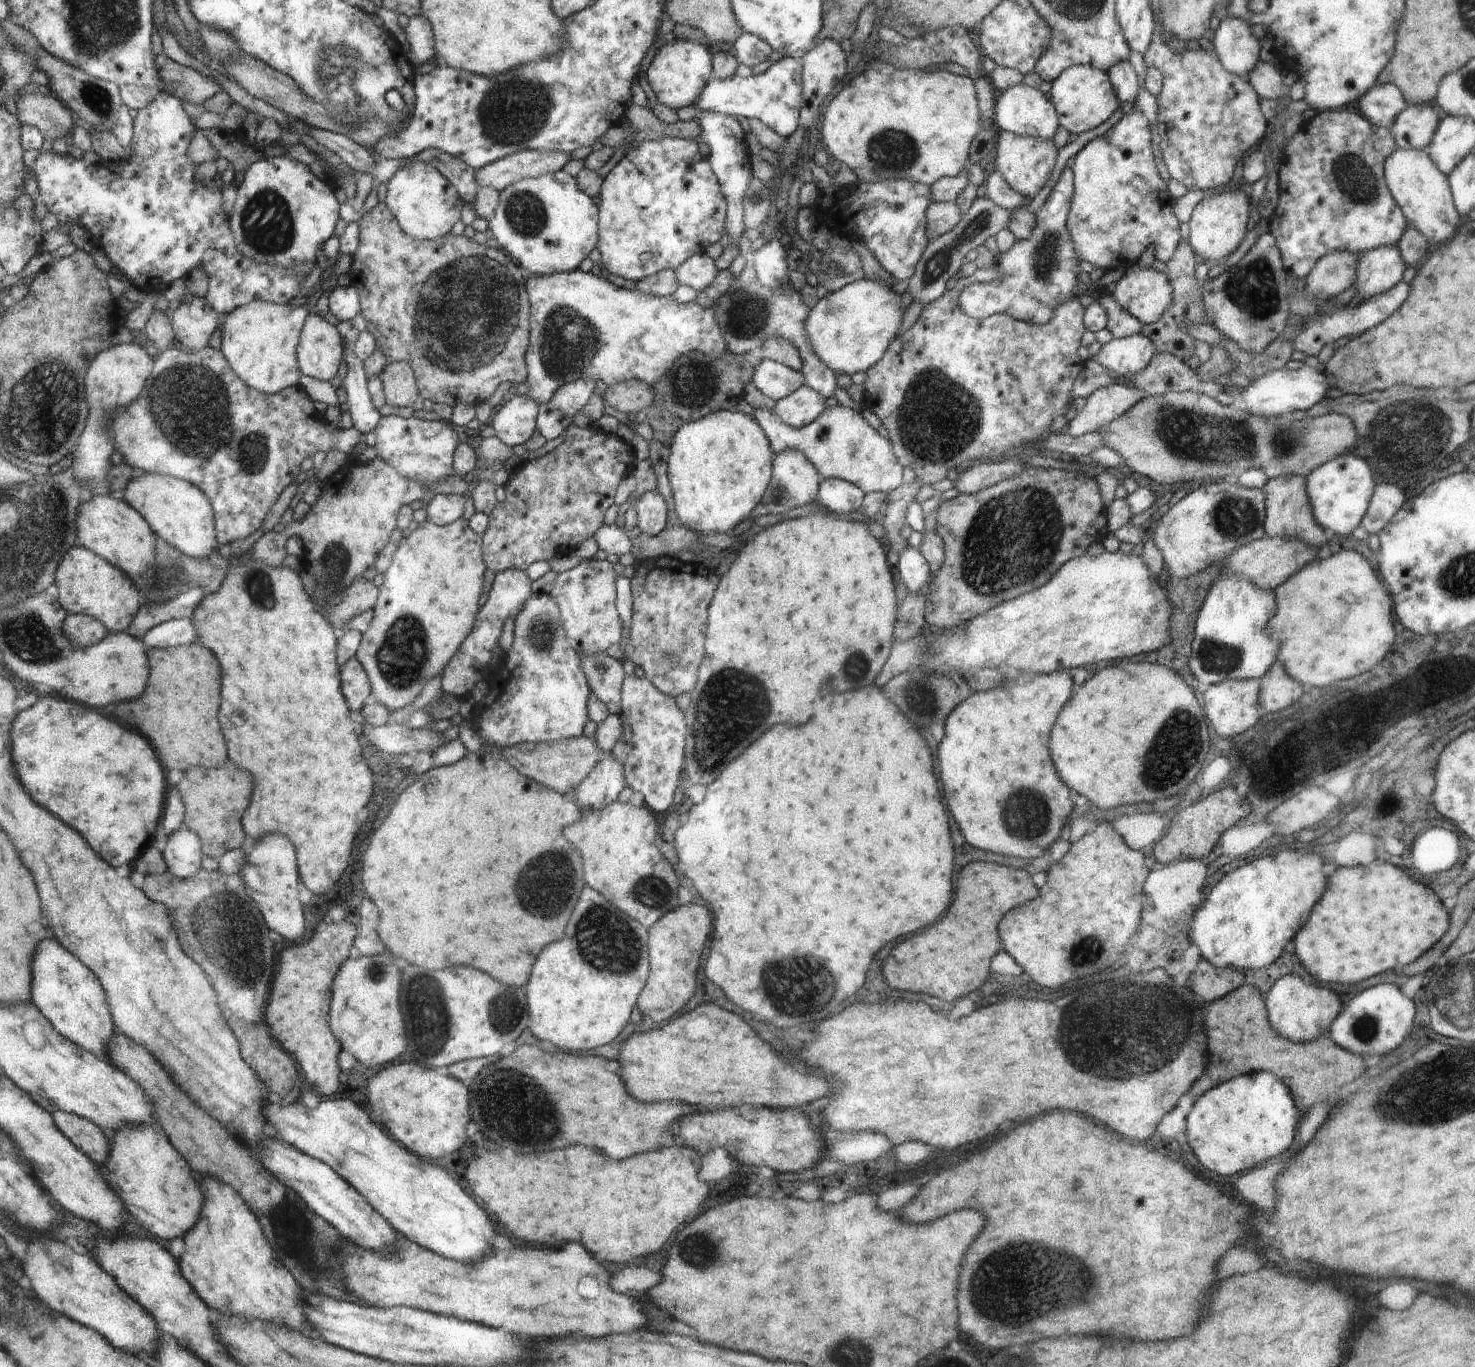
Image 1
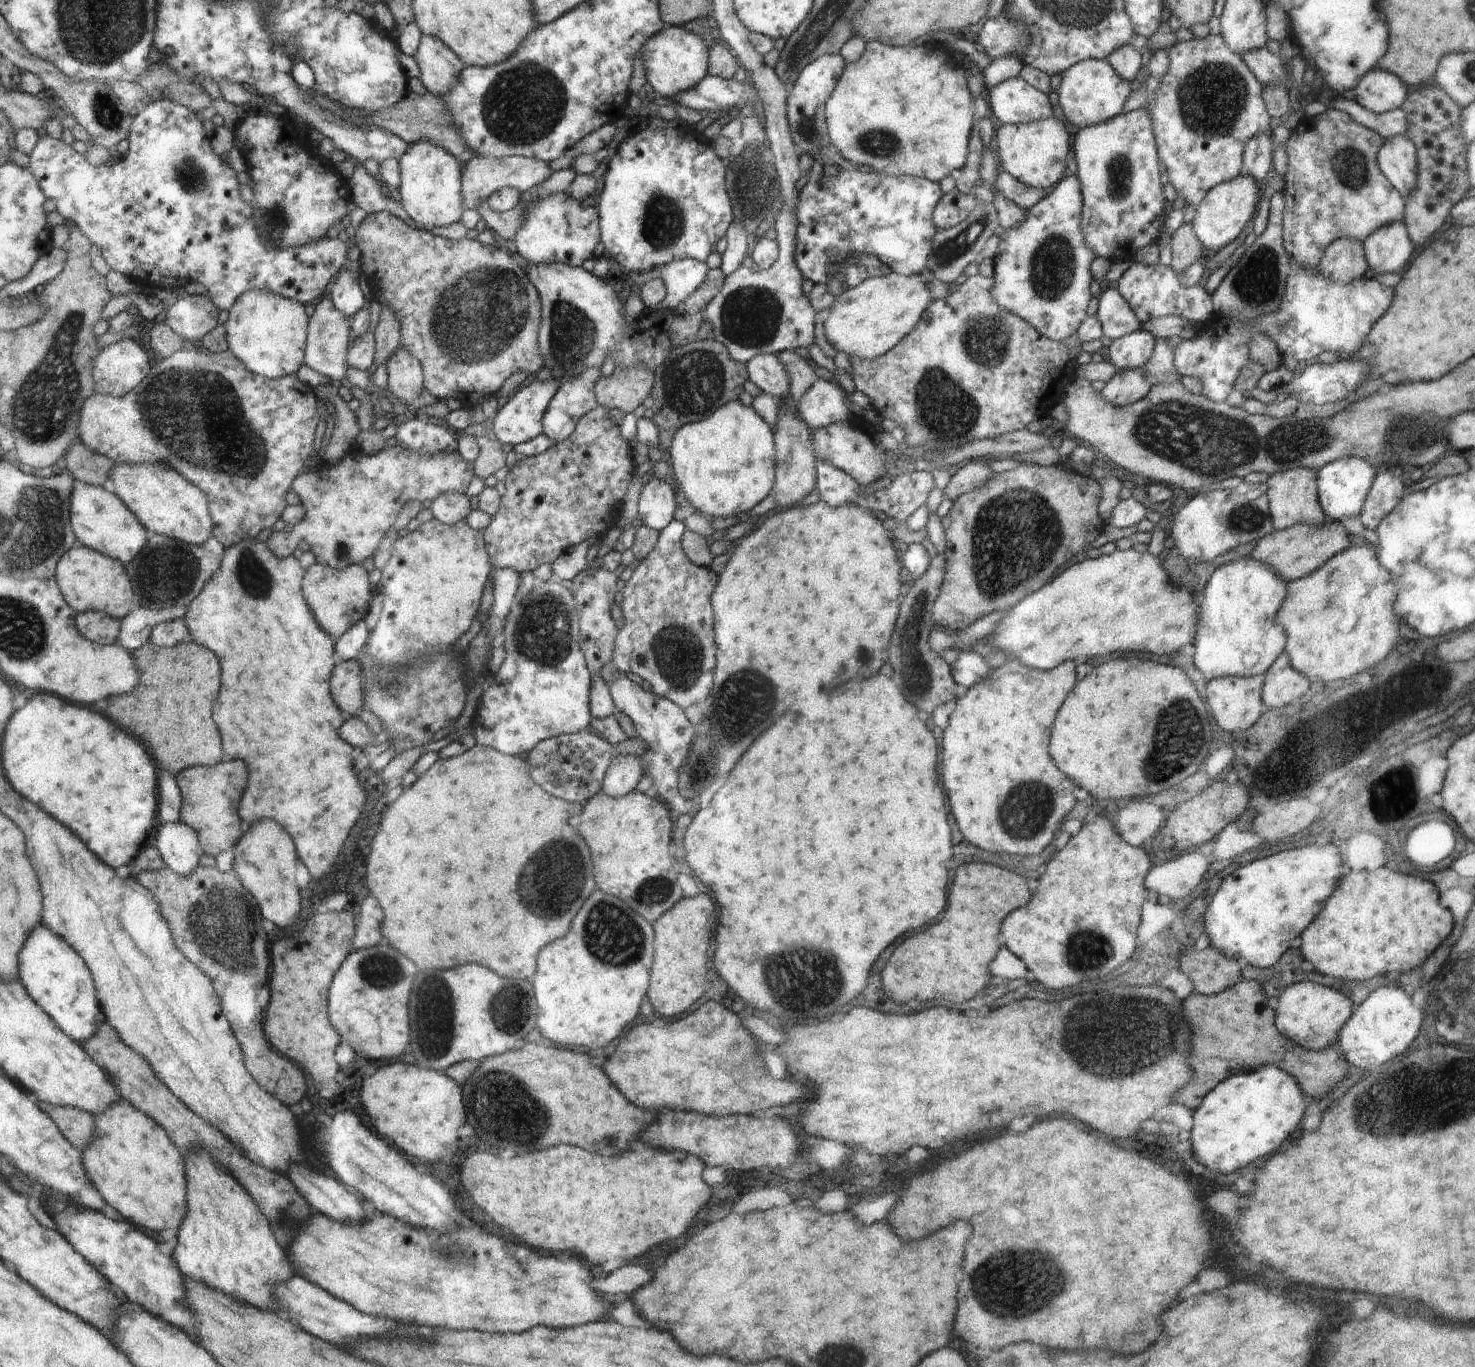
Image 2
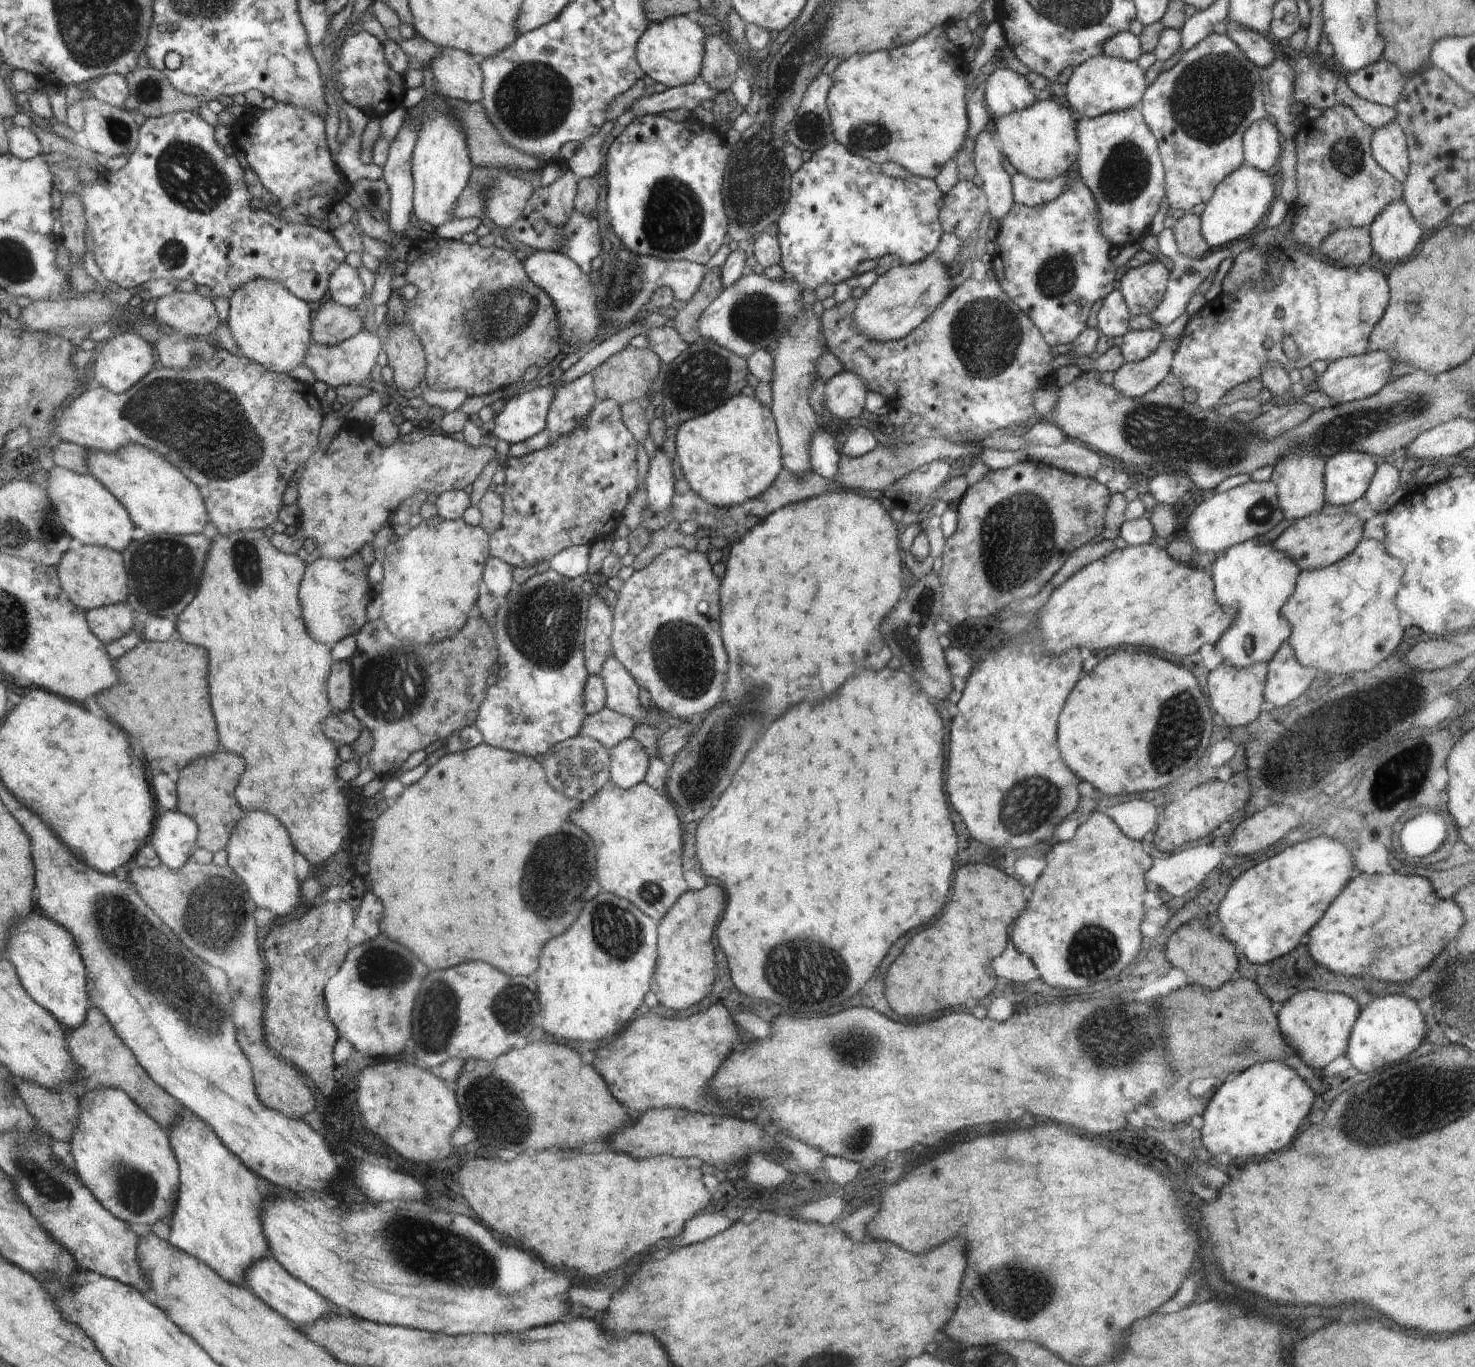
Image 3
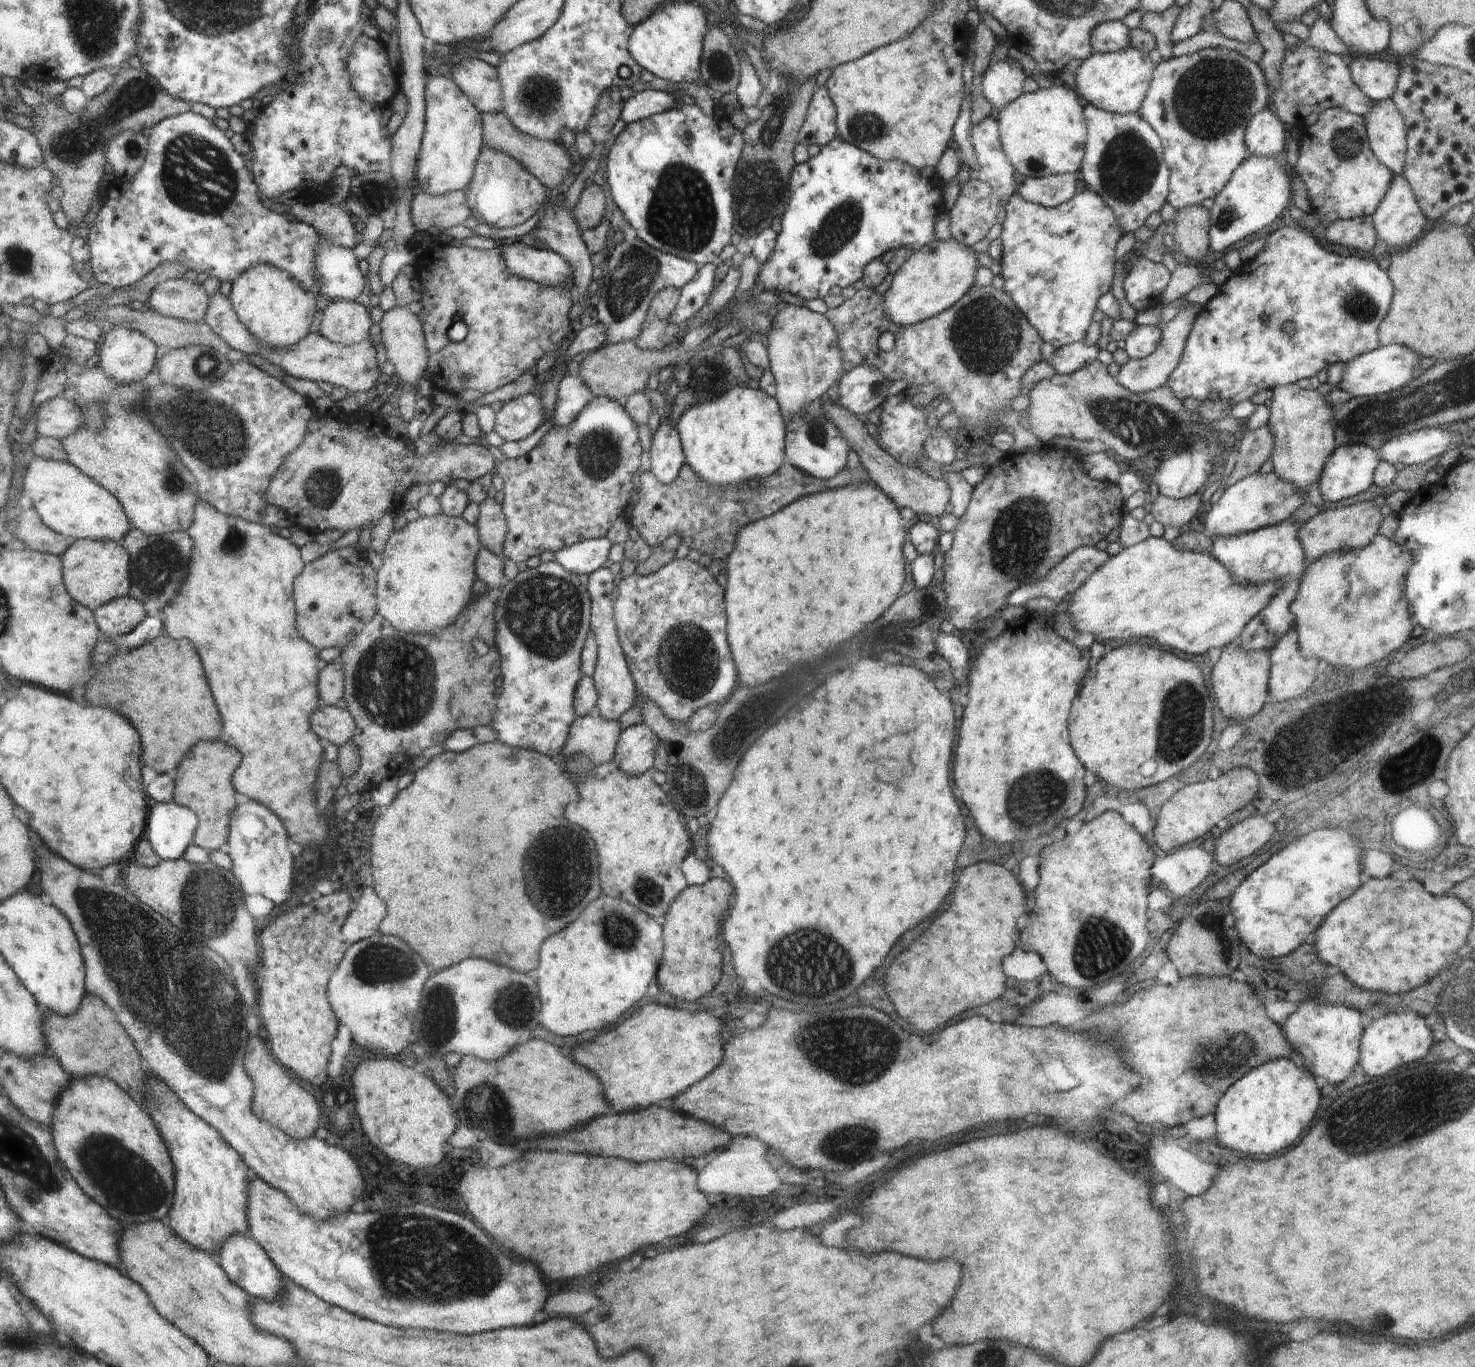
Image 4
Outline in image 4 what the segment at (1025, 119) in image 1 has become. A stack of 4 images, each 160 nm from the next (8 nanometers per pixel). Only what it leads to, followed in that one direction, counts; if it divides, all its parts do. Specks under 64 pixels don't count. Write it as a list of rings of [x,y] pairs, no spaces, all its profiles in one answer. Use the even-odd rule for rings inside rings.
[[[1014,57],[988,65],[982,79],[984,96],[995,111],[1004,108],[1023,92],[1026,72],[1014,61]]]

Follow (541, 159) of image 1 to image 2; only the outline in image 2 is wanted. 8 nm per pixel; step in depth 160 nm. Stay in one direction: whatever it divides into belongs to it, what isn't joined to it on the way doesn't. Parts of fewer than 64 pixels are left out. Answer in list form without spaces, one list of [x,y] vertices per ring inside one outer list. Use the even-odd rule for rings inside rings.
[[[520,155],[500,157],[480,157],[474,156],[469,161],[463,163],[464,173],[464,205],[467,209],[479,210],[483,201],[487,200],[491,194],[503,188],[517,188],[522,194],[541,182],[548,180],[553,173],[547,162]]]

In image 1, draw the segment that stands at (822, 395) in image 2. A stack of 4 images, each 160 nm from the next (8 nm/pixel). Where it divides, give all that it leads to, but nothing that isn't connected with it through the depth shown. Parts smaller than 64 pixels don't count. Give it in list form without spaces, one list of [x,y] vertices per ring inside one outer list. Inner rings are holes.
[[[804,385],[789,396],[776,401],[772,414],[792,428],[803,428],[814,422],[826,409],[826,399]]]

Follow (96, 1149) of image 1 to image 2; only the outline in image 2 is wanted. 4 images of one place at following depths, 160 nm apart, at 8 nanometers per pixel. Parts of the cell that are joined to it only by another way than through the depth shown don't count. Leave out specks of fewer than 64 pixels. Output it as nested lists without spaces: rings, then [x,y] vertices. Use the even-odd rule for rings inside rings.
[[[40,1100],[37,1103],[75,1148],[83,1152],[89,1146],[96,1134],[94,1114],[78,1107],[56,1106]]]

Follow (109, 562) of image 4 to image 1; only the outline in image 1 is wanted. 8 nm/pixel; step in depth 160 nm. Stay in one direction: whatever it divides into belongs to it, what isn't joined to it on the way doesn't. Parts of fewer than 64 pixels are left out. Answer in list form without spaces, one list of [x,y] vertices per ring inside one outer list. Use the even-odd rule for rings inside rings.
[[[75,547],[70,548],[57,568],[55,593],[60,606],[67,613],[94,617],[94,620],[102,621],[109,632],[126,633],[140,606],[138,590],[130,579],[116,565],[109,564],[92,550]]]

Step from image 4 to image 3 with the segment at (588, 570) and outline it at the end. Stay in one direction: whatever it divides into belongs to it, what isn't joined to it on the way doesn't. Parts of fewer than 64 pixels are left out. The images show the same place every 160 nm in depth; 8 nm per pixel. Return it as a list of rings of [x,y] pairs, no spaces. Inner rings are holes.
[[[590,545],[571,546],[551,558],[550,569],[570,579],[581,578],[587,572]]]

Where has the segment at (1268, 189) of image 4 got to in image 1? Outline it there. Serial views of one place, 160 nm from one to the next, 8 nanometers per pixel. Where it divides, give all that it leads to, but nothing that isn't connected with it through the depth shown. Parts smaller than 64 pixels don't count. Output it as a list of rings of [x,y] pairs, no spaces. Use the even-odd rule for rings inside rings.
[[[1236,185],[1220,194],[1210,194],[1202,198],[1190,214],[1190,246],[1196,254],[1206,258],[1208,263],[1222,261],[1230,256],[1244,240],[1249,213],[1250,199]]]

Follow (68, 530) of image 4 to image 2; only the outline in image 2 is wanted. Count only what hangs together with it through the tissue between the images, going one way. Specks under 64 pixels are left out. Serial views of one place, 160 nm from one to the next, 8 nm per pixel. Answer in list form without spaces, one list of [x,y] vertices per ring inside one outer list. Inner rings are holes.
[[[76,480],[70,498],[70,514],[73,531],[80,544],[114,557],[124,564],[130,562],[149,539],[150,532],[109,486],[99,487]]]

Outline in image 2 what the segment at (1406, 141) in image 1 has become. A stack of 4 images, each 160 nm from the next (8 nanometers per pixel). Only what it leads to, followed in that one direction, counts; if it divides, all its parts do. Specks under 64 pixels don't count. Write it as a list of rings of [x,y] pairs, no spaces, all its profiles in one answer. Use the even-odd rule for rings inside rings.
[[[1344,96],[1336,97],[1332,106],[1342,112],[1346,111],[1355,121],[1377,132],[1383,139],[1403,134],[1406,130],[1406,115],[1401,108],[1374,114]]]

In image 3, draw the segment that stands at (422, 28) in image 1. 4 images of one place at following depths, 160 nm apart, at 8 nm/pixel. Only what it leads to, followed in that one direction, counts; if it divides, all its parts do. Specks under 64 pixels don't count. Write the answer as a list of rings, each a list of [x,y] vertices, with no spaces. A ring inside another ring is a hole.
[[[443,48],[431,67],[437,93],[448,99],[478,103],[484,96],[485,75],[470,53]]]

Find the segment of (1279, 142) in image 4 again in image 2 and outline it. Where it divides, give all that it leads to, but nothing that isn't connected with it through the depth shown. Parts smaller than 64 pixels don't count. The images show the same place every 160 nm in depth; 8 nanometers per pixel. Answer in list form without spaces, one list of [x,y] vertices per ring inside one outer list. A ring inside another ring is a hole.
[[[1260,133],[1245,143],[1243,150],[1243,175],[1251,176],[1263,184],[1273,169],[1273,140],[1269,133]]]

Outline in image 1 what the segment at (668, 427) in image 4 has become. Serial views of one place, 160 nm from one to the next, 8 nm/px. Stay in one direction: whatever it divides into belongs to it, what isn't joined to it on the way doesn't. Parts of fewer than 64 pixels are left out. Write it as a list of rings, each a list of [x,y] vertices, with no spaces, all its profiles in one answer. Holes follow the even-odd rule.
[[[646,492],[635,507],[638,513],[636,533],[646,536],[659,535],[668,526],[667,505],[663,496],[658,492]]]

